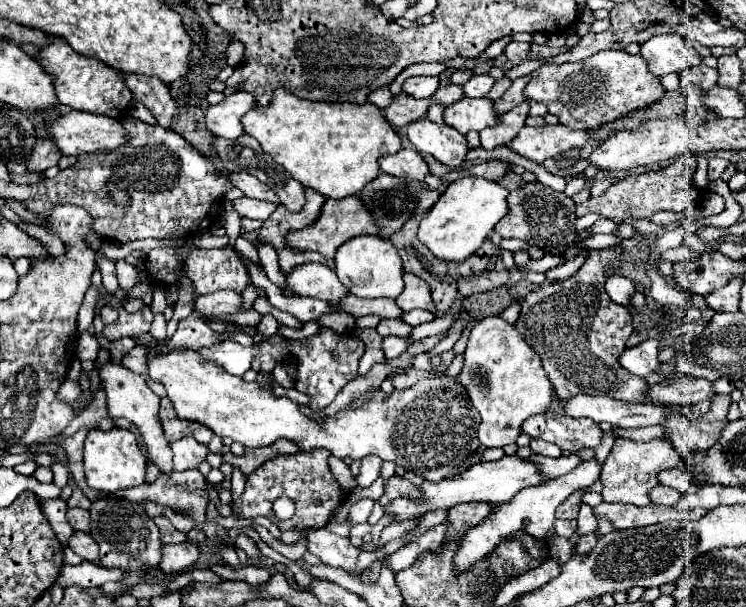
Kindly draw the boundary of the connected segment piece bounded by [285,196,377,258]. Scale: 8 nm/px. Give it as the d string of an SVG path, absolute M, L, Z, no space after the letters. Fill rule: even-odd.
M347 196L347 200L327 200L321 208L321 214L317 216L317 220L311 226L305 226L301 230L291 230L285 238L287 246L293 252L319 252L325 258L333 258L335 252L339 250L339 246L343 246L347 240L361 236L361 234L377 234L377 226L375 220L371 220L371 214L363 208L363 204L359 202L359 198L355 196Z

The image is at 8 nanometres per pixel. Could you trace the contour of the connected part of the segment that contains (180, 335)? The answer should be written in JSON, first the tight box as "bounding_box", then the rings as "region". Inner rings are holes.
{"bounding_box":[159,312,257,352],"region":[[[191,312],[189,318],[185,318],[181,322],[181,326],[177,328],[175,336],[165,342],[159,352],[167,352],[167,350],[185,350],[185,348],[191,348],[191,350],[199,350],[203,346],[213,346],[221,340],[227,340],[227,338],[233,338],[237,332],[243,332],[243,334],[249,334],[249,336],[255,336],[257,334],[257,326],[251,326],[251,324],[237,324],[237,322],[227,322],[227,328],[223,332],[215,332],[211,330],[201,318],[197,312]]]}

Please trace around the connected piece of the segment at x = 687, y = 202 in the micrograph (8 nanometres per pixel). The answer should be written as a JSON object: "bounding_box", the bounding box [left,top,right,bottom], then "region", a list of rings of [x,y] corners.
{"bounding_box":[577,156,699,222],"region":[[[681,156],[677,162],[673,162],[671,166],[659,170],[659,172],[645,172],[639,176],[627,176],[615,184],[611,184],[611,188],[599,196],[599,198],[589,198],[583,204],[577,204],[577,216],[585,216],[585,214],[599,214],[603,218],[617,218],[621,222],[635,218],[651,218],[655,212],[661,210],[671,210],[671,212],[685,212],[689,206],[695,206],[699,202],[699,190],[693,186],[693,176],[695,176],[695,168],[693,168],[693,158],[691,156]]]}

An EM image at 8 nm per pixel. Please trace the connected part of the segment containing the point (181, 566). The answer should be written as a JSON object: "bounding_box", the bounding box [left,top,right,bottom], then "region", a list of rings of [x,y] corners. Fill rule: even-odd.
{"bounding_box":[159,542,199,572],"region":[[[181,542],[181,544],[165,544],[161,546],[161,564],[159,568],[163,572],[183,572],[189,570],[197,558],[199,558],[199,550],[193,542]]]}

